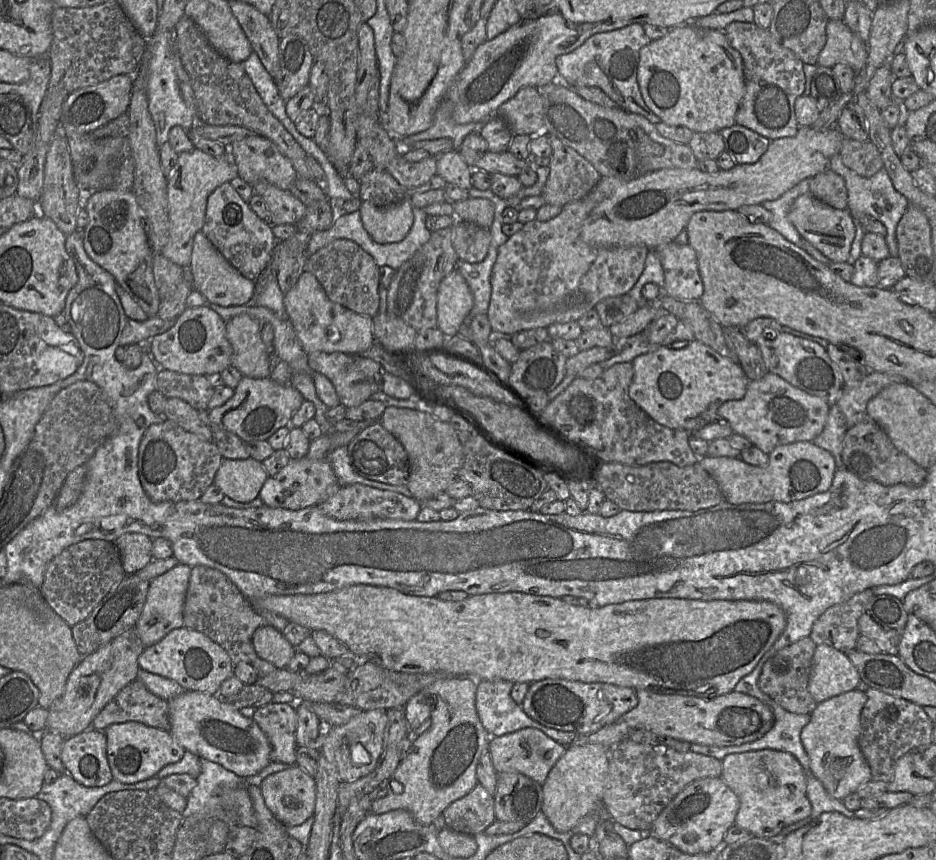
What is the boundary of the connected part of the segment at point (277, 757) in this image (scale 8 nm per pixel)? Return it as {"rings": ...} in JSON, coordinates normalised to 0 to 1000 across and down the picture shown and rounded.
{"rings":[[[286,817],[272,824],[270,837],[284,855],[290,867],[290,886],[316,890],[316,848],[314,822],[306,817]]]}

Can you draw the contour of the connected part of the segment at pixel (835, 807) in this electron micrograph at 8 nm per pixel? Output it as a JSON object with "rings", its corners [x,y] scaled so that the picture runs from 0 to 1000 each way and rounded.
{"rings":[[[869,899],[863,901],[861,922],[868,936],[866,947],[855,953],[861,953],[861,959],[876,947],[882,944],[896,944],[907,951],[913,950],[912,945],[903,938],[901,931],[889,927],[882,920],[879,912],[869,901]]]}

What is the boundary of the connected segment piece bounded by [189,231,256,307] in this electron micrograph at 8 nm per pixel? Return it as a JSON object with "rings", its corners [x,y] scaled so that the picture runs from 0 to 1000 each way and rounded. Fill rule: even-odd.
{"rings":[[[215,269],[207,276],[202,313],[206,321],[207,336],[231,355],[239,357],[264,355],[272,343],[274,328],[263,323],[250,312]]]}

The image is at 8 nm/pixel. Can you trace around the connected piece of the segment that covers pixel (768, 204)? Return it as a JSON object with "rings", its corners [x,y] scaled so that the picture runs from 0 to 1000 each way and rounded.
{"rings":[[[859,208],[856,212],[854,212],[850,216],[848,216],[846,220],[839,223],[831,231],[825,234],[817,234],[813,237],[816,242],[824,247],[824,256],[822,257],[821,262],[824,265],[828,266],[830,270],[832,270],[840,279],[846,281],[854,288],[856,288],[856,281],[860,279],[856,276],[854,270],[843,257],[842,249],[849,231],[855,227],[864,224],[864,222],[865,222],[865,208]]]}

